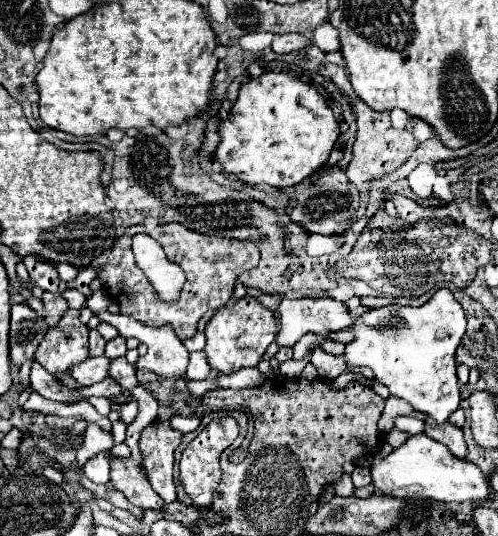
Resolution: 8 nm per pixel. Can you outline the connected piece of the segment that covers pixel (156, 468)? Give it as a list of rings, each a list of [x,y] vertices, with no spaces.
[[[154,421],[140,435],[140,451],[146,459],[150,485],[166,501],[176,501],[176,485],[172,477],[174,451],[182,441],[182,433],[170,427],[170,421]]]

